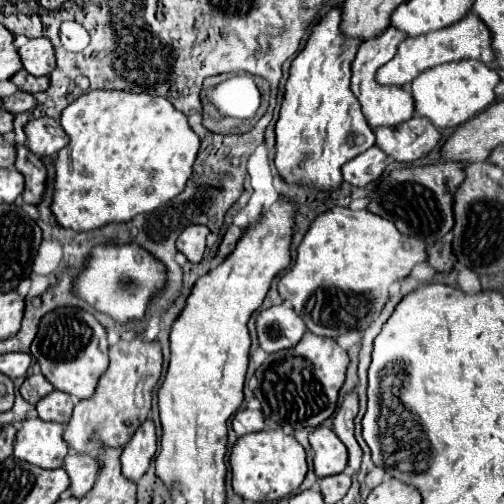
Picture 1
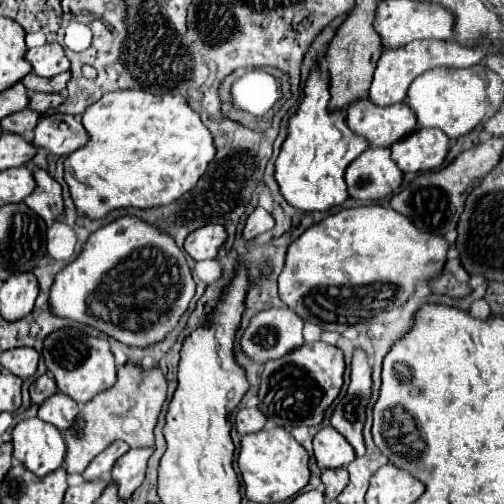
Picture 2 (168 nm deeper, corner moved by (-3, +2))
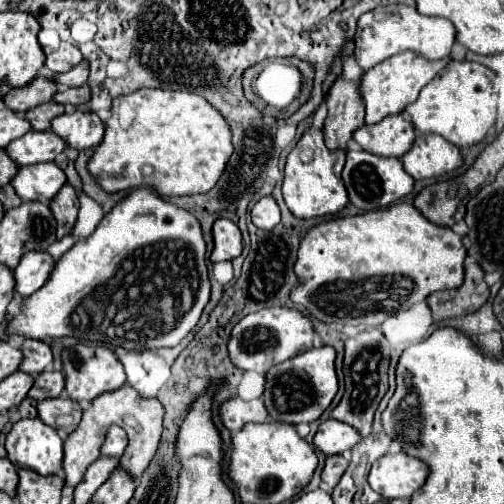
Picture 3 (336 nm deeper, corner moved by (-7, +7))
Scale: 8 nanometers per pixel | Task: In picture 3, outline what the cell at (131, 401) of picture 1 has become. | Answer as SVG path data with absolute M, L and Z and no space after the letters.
M123 385L115 391L107 391L107 393L101 393L99 397L95 397L95 401L91 401L89 409L83 413L79 427L65 439L65 457L63 457L65 483L75 487L83 479L87 467L95 459L99 459L99 449L101 449L103 439L105 439L111 425L123 427L129 435L129 445L121 457L121 465L133 477L141 477L143 469L147 469L147 465L155 457L159 439L161 439L163 415L165 415L165 407L161 405L161 401L157 397L143 397L141 393L137 393L129 385Z

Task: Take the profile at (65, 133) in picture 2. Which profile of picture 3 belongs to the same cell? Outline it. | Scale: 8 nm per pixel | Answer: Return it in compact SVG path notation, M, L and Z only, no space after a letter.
M71 111L55 117L51 121L51 131L55 131L73 149L91 149L103 139L103 121L89 111Z

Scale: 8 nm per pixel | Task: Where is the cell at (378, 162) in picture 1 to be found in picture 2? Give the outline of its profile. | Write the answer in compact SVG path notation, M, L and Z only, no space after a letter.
M367 148L347 166L345 182L351 198L373 202L393 194L403 182L403 172L391 160L389 148Z

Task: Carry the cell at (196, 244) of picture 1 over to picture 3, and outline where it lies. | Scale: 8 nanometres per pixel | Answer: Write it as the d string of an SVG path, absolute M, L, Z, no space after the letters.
M227 219L215 221L211 235L213 235L213 251L211 251L209 259L213 263L215 261L231 261L241 255L241 251L243 251L241 231L233 221L227 221Z

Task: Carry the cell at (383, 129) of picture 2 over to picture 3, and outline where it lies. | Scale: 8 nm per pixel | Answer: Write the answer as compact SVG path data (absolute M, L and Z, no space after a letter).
M389 115L375 125L363 125L353 133L353 139L361 149L381 155L381 157L403 157L415 139L415 127L409 119L399 115Z

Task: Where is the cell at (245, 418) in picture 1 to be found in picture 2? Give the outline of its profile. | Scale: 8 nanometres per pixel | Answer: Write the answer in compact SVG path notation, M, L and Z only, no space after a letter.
M241 408L237 412L235 418L235 428L239 434L251 434L251 432L259 432L265 426L263 414L257 408Z

